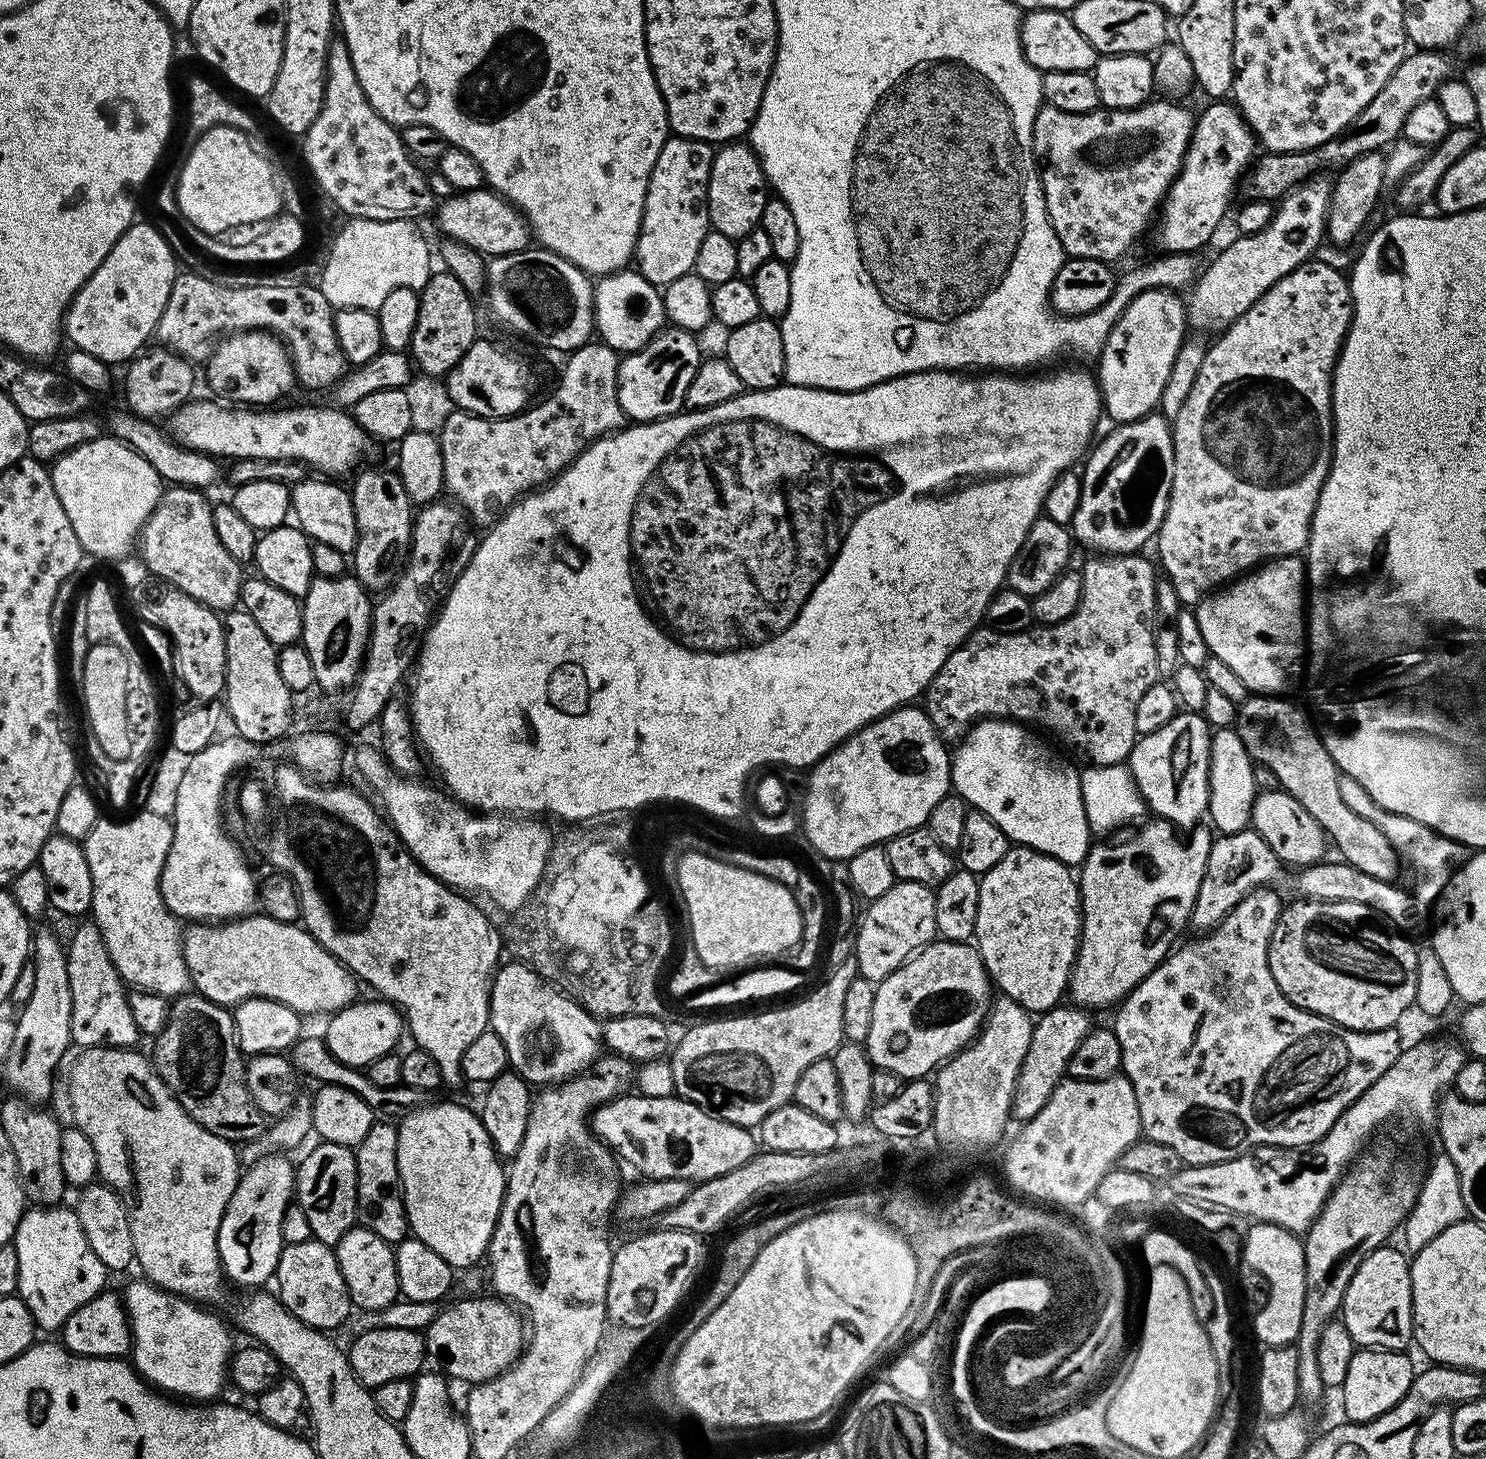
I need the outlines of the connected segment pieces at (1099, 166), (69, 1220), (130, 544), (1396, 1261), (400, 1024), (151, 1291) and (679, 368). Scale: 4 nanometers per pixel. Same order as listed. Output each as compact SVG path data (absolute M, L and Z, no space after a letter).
M1156 98L1141 108L1104 108L1086 114L1066 114L1057 108L1041 107L1040 113L1034 118L1032 150L1036 153L1040 169L1040 184L1044 188L1044 201L1048 217L1054 226L1054 234L1058 234L1058 242L1062 242L1065 257L1094 258L1105 262L1117 262L1116 260L1122 259L1139 242L1140 235L1148 228L1148 223L1150 223L1150 228L1164 197L1168 195L1168 188L1180 174L1188 143L1192 140L1194 116L1193 113L1188 113L1182 105L1183 103L1180 102L1169 102L1164 98Z
M32 1206L25 1211L24 1217L18 1222L14 1243L18 1250L18 1286L16 1287L20 1299L26 1302L30 1314L36 1320L37 1329L63 1329L66 1318L78 1310L78 1306L86 1306L90 1298L105 1291L104 1284L110 1279L108 1268L90 1250L90 1242L86 1238L86 1230L82 1226L80 1216L71 1207L65 1206Z
M101 438L87 440L84 444L65 452L54 461L50 471L58 502L62 502L62 510L66 510L66 518L70 518L70 526L74 526L74 534L78 534L78 542L89 557L120 560L131 548L133 551L137 547L138 537L144 531L144 524L150 513L158 506L162 495L161 478L154 470L154 466L146 462L146 458L142 458L121 440Z
M1381 1246L1370 1253L1362 1266L1358 1266L1354 1278L1350 1278L1350 1286L1344 1295L1342 1323L1353 1345L1361 1349L1399 1352L1413 1343L1412 1266L1409 1257L1399 1247L1392 1247Z
M372 998L376 1000L364 1000L353 1002L346 1008L341 1008L338 1012L331 1013L328 1024L328 1029L322 1032L322 1039L327 1044L328 1050L333 1054L334 1058L340 1063L345 1063L346 1066L367 1069L368 1065L378 1062L383 1056L393 1055L397 1051L396 1043L400 1040L400 1035L403 1037L406 1032L403 1015L395 1004L383 999Z
M136 1278L136 1281L129 1286L128 1289L123 1289L122 1299L124 1301L124 1308L128 1311L128 1322L132 1325L132 1351L130 1353L131 1363L134 1365L137 1373L143 1376L148 1381L151 1387L173 1397L183 1398L188 1402L212 1402L217 1399L216 1396L224 1388L224 1380L229 1379L230 1376L230 1361L234 1351L234 1343L232 1344L232 1336L228 1333L228 1328L224 1325L224 1320L220 1316L215 1316L213 1309L208 1306L201 1306L194 1300L185 1300L183 1296L176 1296L172 1292L163 1292L161 1288L155 1288L149 1280L143 1278Z
M669 327L662 330L642 350L629 352L618 366L618 402L632 422L651 422L675 416L684 408L686 390L702 359L700 344L691 332Z

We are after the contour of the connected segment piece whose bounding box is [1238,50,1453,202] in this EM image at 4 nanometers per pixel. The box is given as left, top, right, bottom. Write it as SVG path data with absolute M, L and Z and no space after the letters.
M1416 50L1413 53L1413 56L1412 53L1405 55L1398 70L1390 74L1386 86L1378 90L1370 106L1366 106L1366 110L1358 114L1351 128L1341 132L1335 140L1312 148L1309 152L1273 152L1264 154L1264 157L1261 155L1244 173L1238 185L1239 195L1244 195L1245 201L1279 202L1300 184L1306 184L1317 174L1323 173L1320 172L1323 168L1339 170L1362 154L1387 149L1400 140L1406 126L1406 118L1410 118L1414 106L1433 99L1445 80L1453 75L1452 64L1444 57L1447 55L1443 51Z

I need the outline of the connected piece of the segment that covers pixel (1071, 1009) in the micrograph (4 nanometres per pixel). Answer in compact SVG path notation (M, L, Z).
M1057 1006L1048 1012L1041 1012L1035 1017L1030 1038L1030 1050L1026 1052L1019 1084L1016 1087L1014 1116L1020 1122L1027 1122L1035 1118L1044 1109L1046 1102L1054 1094L1054 1090L1065 1079L1068 1063L1078 1046L1082 1046L1082 1038L1092 1031L1094 1021L1083 1008L1075 1006Z

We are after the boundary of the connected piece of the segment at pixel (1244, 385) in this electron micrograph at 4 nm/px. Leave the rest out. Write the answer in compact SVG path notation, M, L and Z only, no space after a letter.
M1313 258L1290 270L1286 278L1274 282L1246 314L1219 333L1220 341L1207 349L1205 361L1194 378L1193 388L1186 398L1172 424L1174 438L1174 482L1168 499L1168 509L1159 532L1154 537L1154 545L1160 551L1159 567L1163 575L1174 586L1181 605L1195 606L1213 590L1227 585L1241 574L1257 566L1275 560L1277 556L1294 556L1303 553L1308 547L1314 510L1322 494L1322 486L1332 465L1332 373L1336 361L1340 359L1340 349L1348 337L1348 327L1352 325L1352 285L1332 264L1321 258Z

